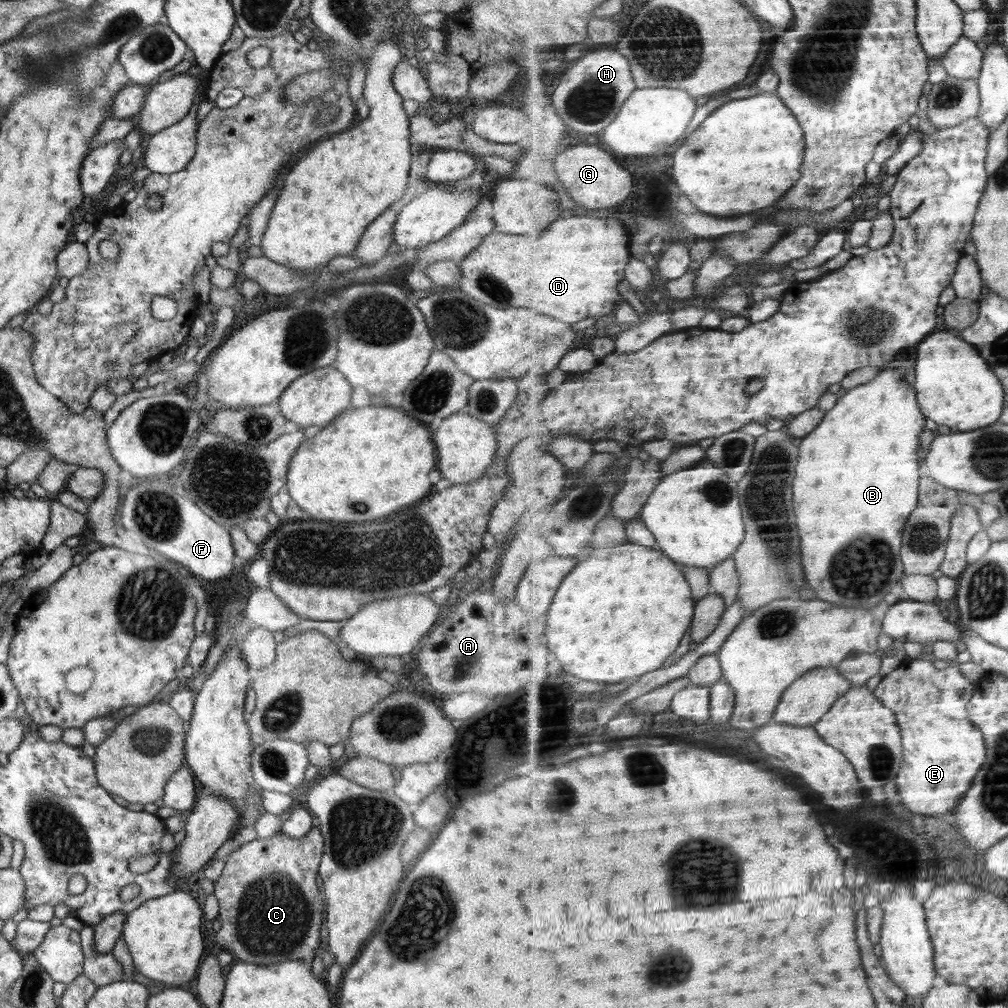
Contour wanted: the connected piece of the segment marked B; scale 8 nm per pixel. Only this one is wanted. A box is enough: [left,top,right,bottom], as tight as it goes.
[794,367,927,608]

